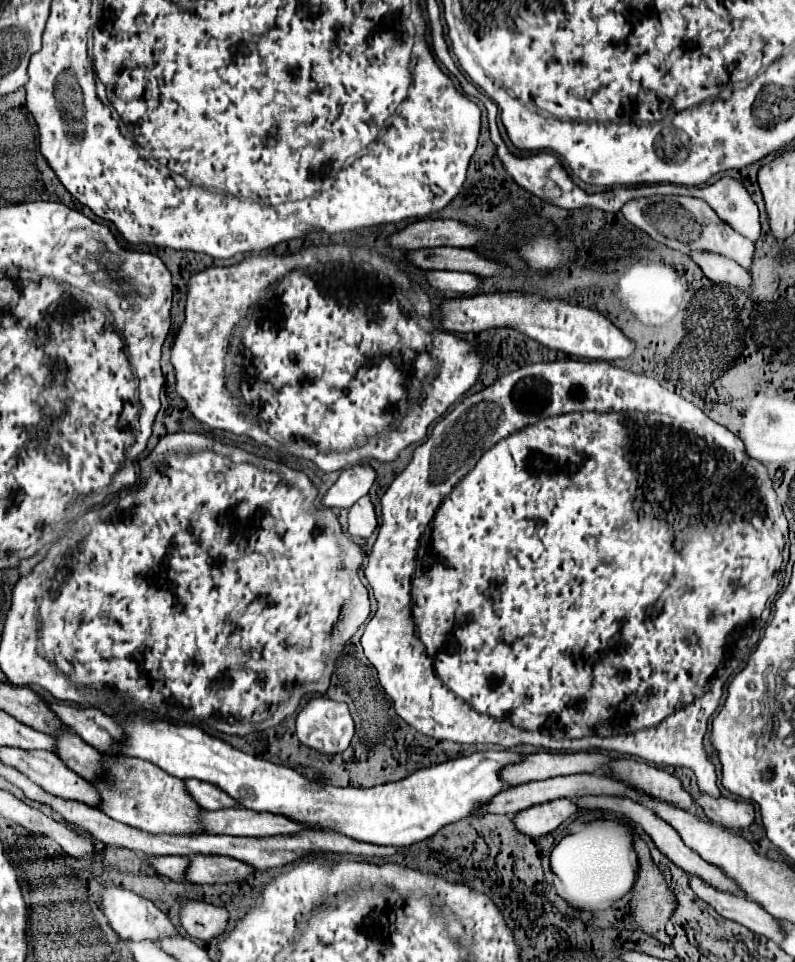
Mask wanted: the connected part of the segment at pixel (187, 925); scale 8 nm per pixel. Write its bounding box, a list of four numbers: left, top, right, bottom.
[180,900,228,940]

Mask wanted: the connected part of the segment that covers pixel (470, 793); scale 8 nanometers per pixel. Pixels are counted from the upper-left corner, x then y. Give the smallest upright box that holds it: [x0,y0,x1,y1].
[116,712,522,846]

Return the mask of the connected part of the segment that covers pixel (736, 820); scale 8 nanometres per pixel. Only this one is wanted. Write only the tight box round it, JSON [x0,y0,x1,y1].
[698,794,754,830]

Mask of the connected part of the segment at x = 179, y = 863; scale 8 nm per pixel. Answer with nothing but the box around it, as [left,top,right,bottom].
[142,854,188,882]

